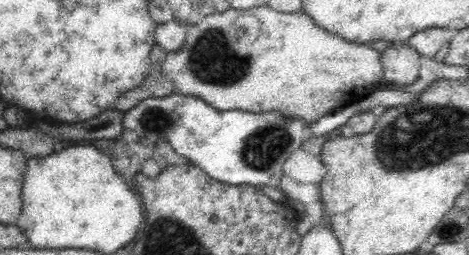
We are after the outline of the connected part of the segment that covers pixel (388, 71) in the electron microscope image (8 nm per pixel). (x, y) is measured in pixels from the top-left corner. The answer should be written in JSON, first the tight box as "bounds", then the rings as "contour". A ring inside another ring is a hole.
{"bounds":[380,44,420,85],"contour":[[[395,44],[380,53],[383,77],[388,83],[412,85],[420,73],[419,53],[409,44]]]}

